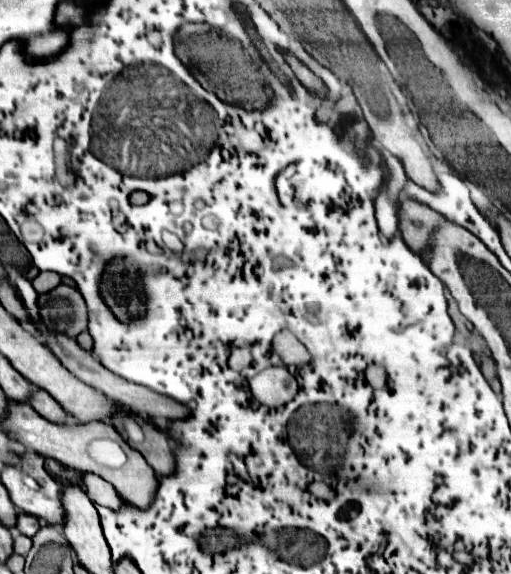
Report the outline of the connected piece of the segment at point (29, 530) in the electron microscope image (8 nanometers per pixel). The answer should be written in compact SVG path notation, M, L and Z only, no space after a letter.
M18 513L18 519L16 519L16 529L26 535L26 537L34 537L36 531L38 531L40 523L38 519L34 519L34 515L26 515L26 513Z

